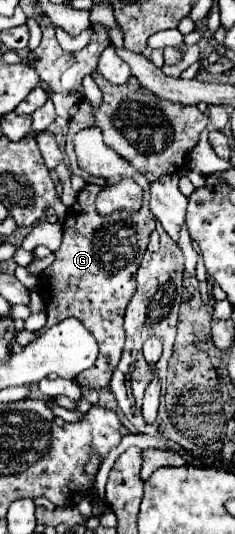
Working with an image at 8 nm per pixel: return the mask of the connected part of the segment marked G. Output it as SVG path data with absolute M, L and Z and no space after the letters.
M137 172L133 180L139 182L143 192L145 192L141 210L135 216L127 216L127 212L117 212L115 216L101 218L95 212L95 198L101 192L101 188L95 186L95 184L87 184L87 188L77 194L77 202L67 210L71 214L67 214L67 218L65 218L63 242L61 242L61 248L55 252L55 262L49 264L39 274L39 282L37 282L37 292L43 296L45 310L47 310L45 328L49 328L49 324L57 324L59 320L65 320L65 318L73 316L73 318L79 318L85 324L85 328L95 336L95 340L99 344L99 356L97 356L97 360L91 368L83 370L75 378L79 386L87 386L87 388L93 388L93 390L109 388L111 374L113 374L113 370L117 368L117 364L121 360L121 352L123 352L123 344L125 344L125 330L123 330L125 308L127 308L131 296L135 294L135 272L139 268L139 260L143 258L143 252L147 250L149 236L155 230L155 218L151 216L151 212L147 208L149 180L141 172Z

